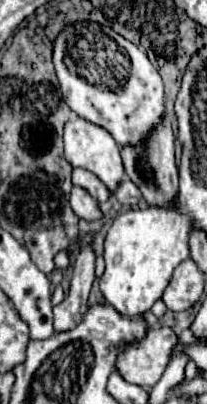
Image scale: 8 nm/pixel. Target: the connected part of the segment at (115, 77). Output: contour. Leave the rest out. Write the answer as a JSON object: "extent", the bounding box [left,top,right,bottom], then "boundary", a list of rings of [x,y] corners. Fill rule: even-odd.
{"extent":[53,21,165,145],"boundary":[[[75,21],[65,25],[53,41],[53,67],[59,79],[63,101],[79,117],[105,127],[119,145],[141,143],[141,139],[149,135],[151,127],[155,127],[161,121],[161,115],[165,113],[161,75],[139,47],[115,33],[111,27],[93,21]]]}

